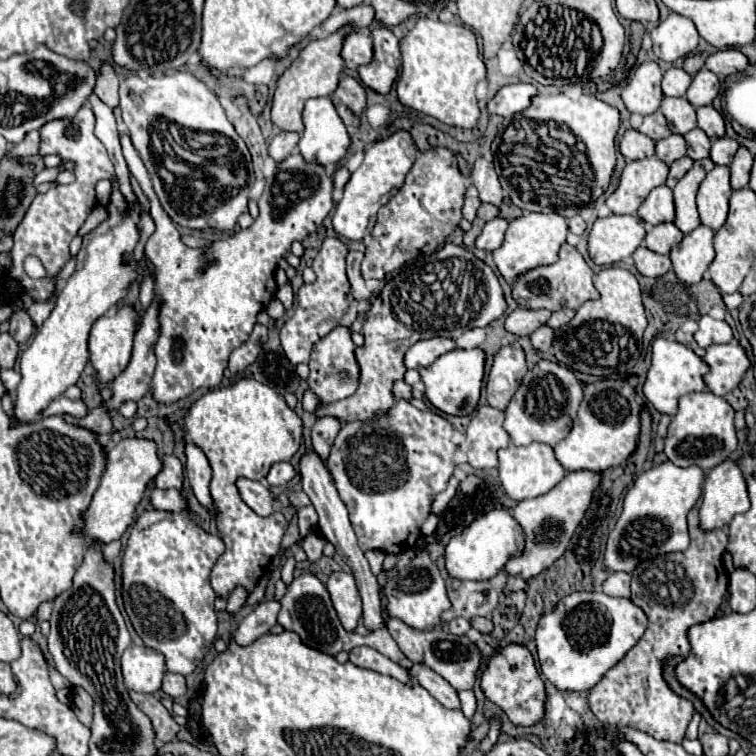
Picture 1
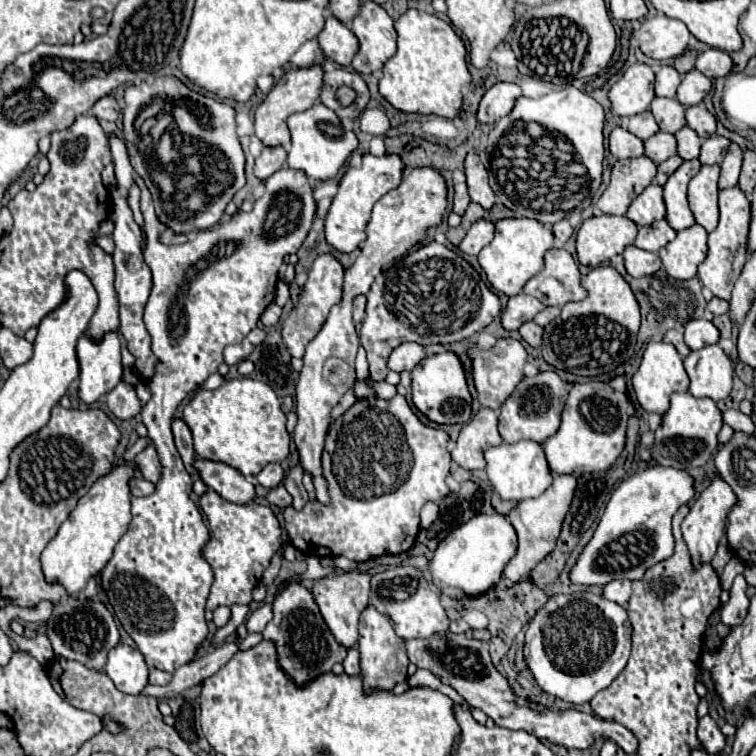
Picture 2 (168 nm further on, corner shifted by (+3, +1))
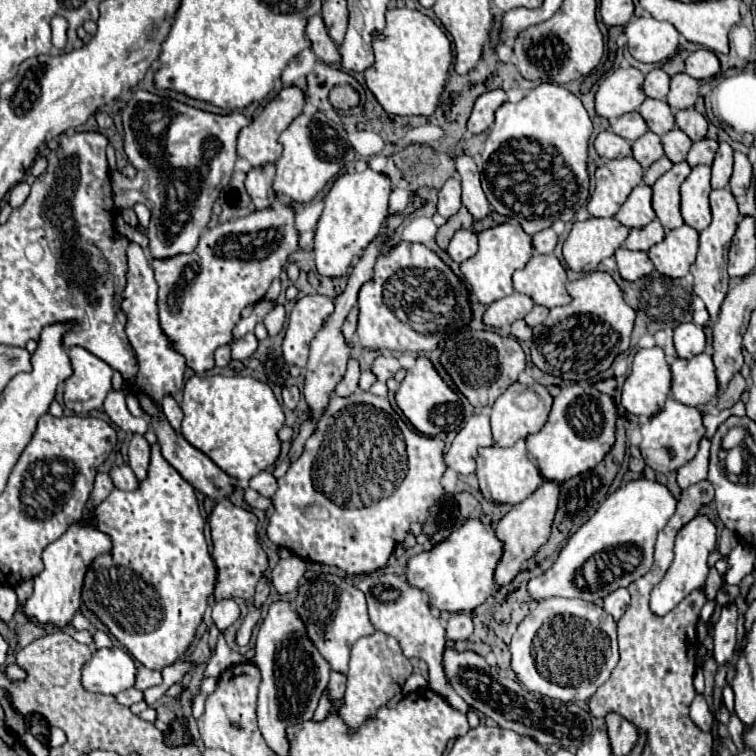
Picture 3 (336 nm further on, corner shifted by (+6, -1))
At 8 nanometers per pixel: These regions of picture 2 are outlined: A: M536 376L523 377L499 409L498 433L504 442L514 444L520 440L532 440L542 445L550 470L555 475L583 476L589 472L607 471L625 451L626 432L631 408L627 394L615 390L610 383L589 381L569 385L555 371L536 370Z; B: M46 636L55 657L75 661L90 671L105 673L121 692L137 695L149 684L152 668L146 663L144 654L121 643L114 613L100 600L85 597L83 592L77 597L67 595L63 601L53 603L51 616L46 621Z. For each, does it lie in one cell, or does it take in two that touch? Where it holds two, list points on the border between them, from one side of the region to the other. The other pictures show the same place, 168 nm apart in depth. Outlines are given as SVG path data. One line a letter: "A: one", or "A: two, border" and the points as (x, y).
A: two, border (571, 385), (561, 412), (559, 426), (541, 444)
B: two, border (120, 643), (108, 653), (104, 666), (105, 672)

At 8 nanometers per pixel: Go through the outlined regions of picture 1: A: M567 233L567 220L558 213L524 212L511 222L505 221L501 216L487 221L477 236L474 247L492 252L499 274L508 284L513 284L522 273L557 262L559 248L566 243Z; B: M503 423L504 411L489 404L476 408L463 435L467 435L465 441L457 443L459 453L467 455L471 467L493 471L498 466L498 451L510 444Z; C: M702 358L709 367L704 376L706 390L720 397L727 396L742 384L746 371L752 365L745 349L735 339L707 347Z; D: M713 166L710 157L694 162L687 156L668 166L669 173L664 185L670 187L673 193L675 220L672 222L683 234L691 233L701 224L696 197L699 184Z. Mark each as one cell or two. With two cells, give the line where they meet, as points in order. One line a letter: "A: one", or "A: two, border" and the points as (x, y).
A: two, border (508, 222), (502, 243), (492, 252)
B: one
C: one
D: two, border (694, 162), (672, 187), (672, 190)

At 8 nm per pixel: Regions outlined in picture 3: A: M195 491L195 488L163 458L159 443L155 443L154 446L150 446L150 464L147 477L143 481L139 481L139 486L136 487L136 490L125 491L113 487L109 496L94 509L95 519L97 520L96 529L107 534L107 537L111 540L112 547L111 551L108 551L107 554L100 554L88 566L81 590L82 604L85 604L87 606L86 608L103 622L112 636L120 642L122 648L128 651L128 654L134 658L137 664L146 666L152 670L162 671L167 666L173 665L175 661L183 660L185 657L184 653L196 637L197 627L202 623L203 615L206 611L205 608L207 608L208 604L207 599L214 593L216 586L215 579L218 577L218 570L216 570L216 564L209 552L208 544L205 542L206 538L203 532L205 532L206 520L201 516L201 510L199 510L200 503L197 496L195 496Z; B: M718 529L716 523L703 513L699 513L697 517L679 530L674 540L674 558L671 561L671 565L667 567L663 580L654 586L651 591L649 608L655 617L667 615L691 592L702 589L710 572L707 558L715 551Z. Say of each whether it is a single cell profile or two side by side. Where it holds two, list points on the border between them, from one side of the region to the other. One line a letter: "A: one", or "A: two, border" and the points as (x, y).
A: one
B: one

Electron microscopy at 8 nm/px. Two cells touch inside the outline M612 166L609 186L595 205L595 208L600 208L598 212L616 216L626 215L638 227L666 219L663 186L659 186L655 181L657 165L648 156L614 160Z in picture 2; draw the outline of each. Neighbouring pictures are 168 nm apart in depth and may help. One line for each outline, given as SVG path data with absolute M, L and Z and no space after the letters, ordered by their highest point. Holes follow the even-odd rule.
M642 155L614 160L612 166L609 186L595 208L600 208L600 213L623 216L634 199L655 181L657 165L648 156Z
M653 181L640 196L634 199L625 215L635 222L636 226L642 227L666 219L666 214L663 186L659 186L656 181Z

